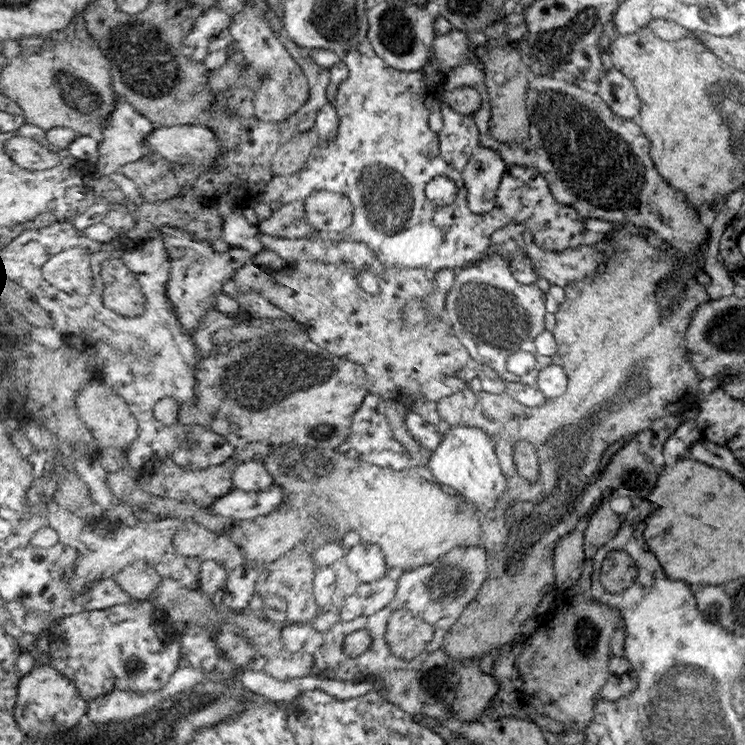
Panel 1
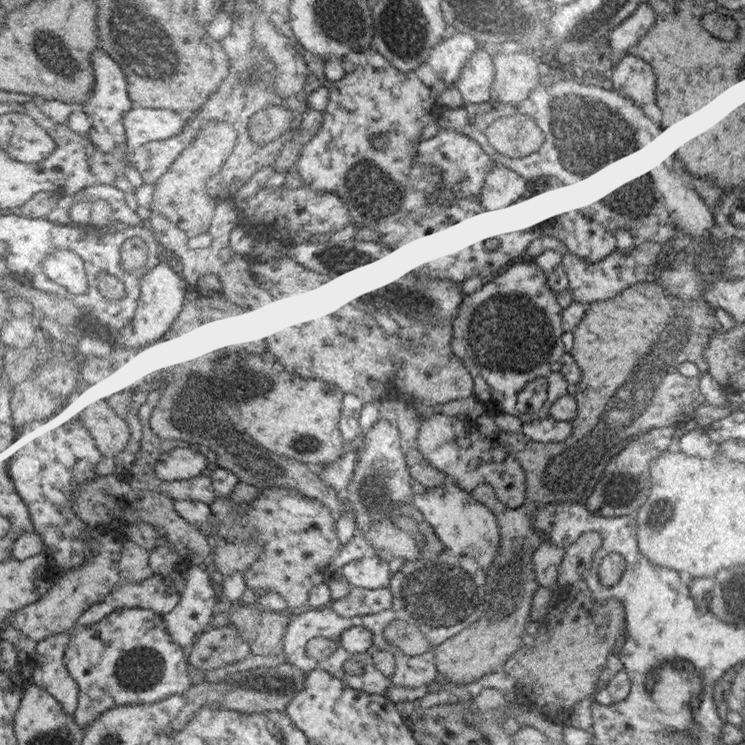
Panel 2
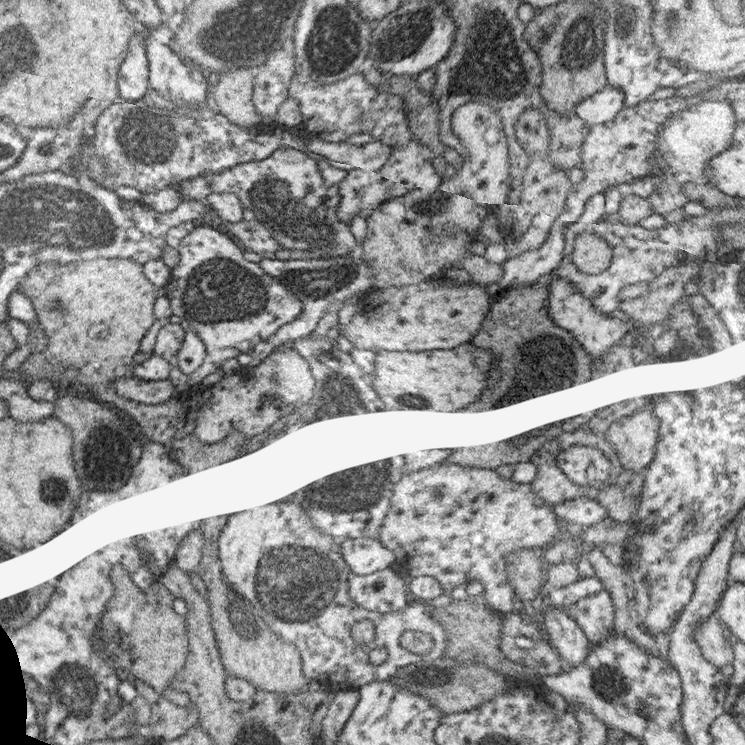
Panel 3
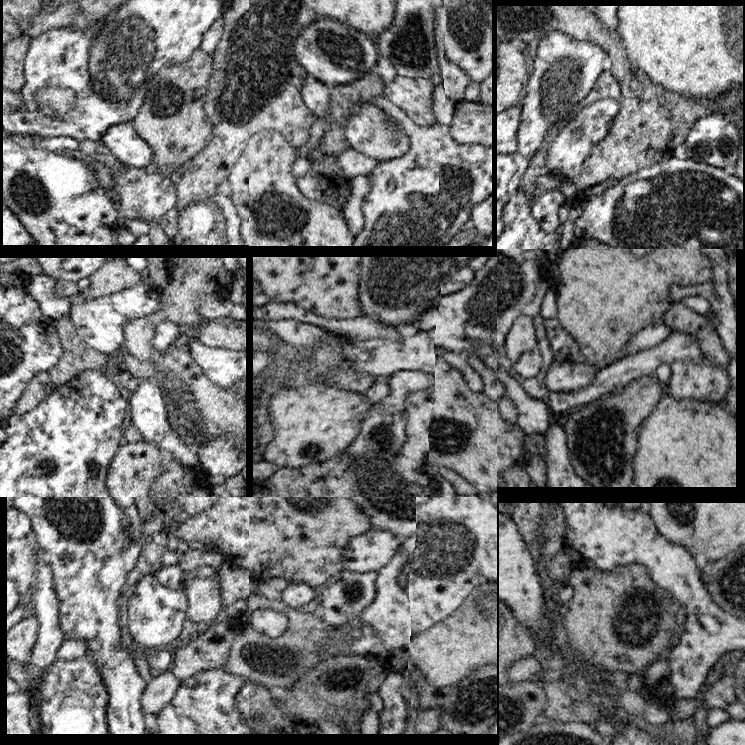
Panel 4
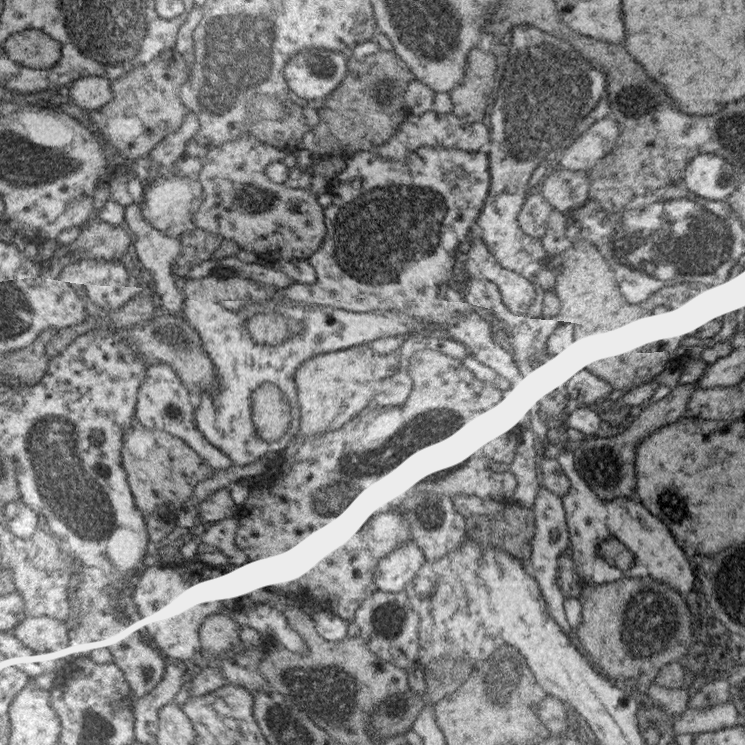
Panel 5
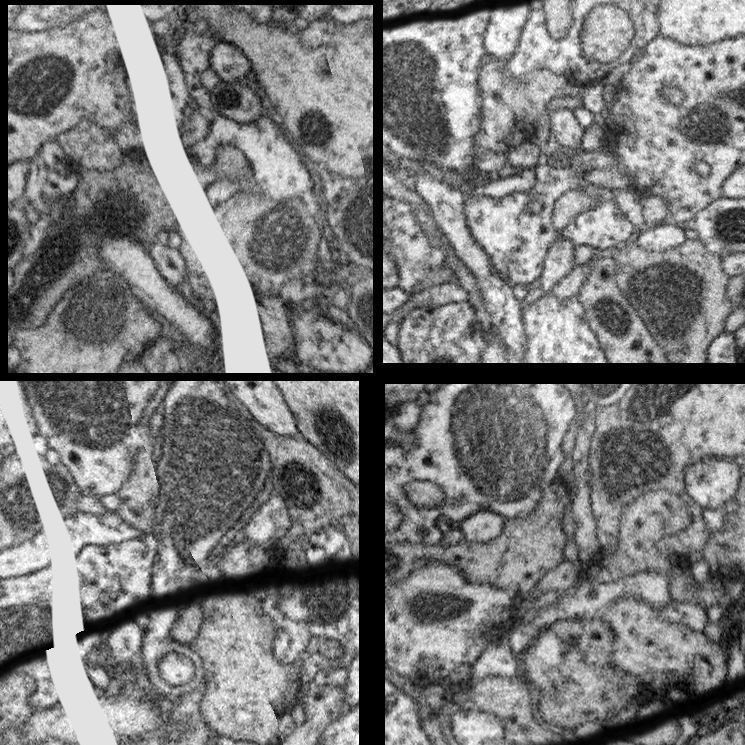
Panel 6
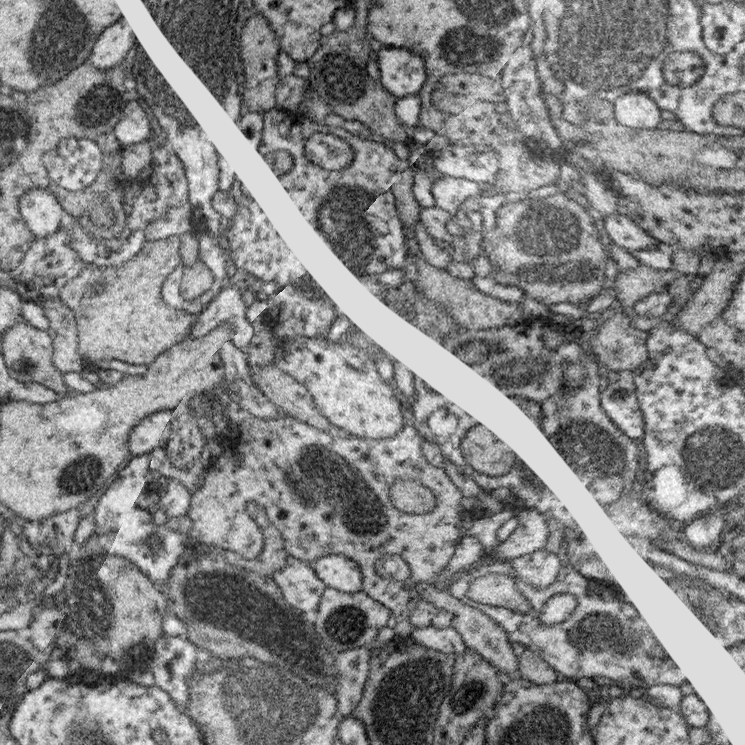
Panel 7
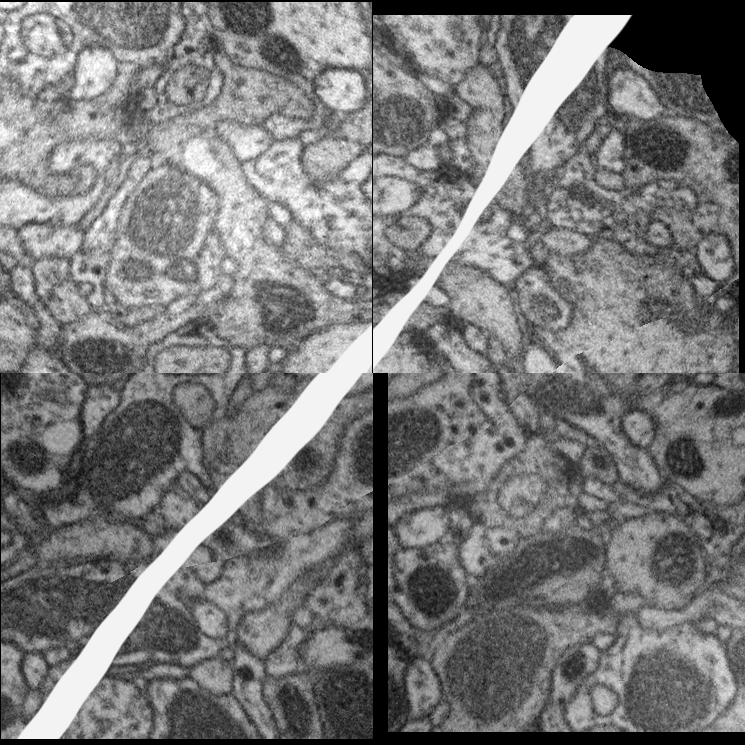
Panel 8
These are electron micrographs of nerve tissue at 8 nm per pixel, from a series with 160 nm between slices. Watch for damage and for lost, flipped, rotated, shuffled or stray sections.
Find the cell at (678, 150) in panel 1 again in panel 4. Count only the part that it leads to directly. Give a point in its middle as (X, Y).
(695, 20)

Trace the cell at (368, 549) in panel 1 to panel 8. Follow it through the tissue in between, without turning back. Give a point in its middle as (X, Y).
(421, 529)

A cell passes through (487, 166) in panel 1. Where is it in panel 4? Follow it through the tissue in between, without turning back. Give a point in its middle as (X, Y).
(486, 214)

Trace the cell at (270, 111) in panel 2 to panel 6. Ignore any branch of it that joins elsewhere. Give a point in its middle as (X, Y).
(683, 664)

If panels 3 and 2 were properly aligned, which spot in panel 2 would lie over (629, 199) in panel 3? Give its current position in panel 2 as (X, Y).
(108, 210)

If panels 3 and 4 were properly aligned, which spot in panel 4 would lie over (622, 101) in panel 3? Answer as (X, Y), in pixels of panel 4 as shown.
(121, 147)

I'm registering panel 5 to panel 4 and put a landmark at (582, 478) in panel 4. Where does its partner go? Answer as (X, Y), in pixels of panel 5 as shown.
(591, 500)

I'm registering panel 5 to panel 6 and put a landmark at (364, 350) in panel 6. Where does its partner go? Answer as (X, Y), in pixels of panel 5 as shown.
(738, 726)

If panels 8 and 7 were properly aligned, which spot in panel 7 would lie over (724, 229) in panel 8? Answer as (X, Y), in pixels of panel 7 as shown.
(35, 199)

